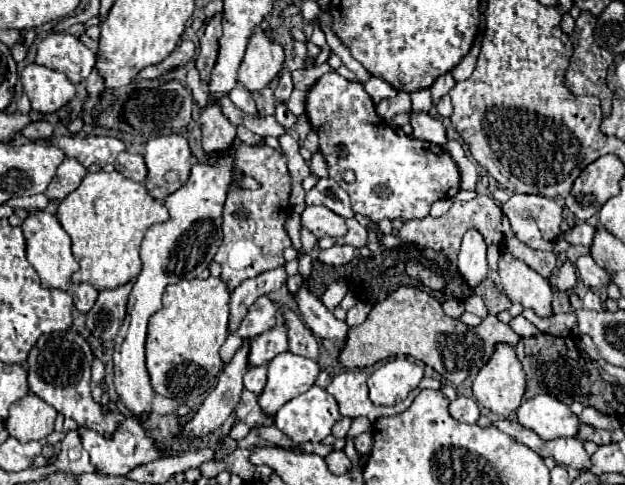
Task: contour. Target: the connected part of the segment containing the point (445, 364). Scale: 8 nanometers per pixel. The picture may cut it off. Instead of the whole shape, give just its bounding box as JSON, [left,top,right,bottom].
[339,287,519,385]

